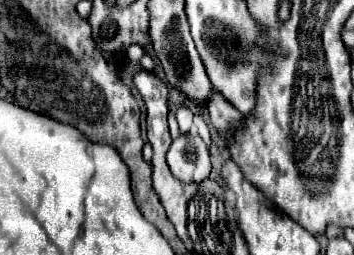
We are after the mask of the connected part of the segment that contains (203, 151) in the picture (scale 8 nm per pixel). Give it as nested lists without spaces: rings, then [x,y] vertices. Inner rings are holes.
[[[181,136],[171,144],[167,152],[167,164],[177,180],[185,184],[199,184],[205,178],[209,178],[211,172],[209,148],[201,138]]]

